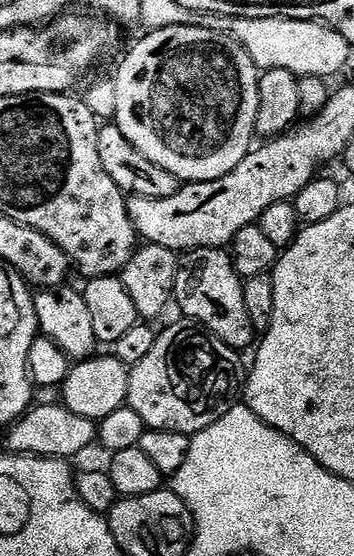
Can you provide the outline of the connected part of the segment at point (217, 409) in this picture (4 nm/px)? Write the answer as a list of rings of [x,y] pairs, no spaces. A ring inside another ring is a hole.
[[[196,323],[184,324],[169,325],[165,330],[162,328],[155,339],[155,347],[151,347],[149,354],[130,368],[127,405],[135,410],[139,419],[143,419],[146,429],[179,431],[190,435],[198,433],[231,412],[242,396],[247,380],[246,366],[241,366],[242,354],[227,347],[227,343],[220,341],[203,326]]]

